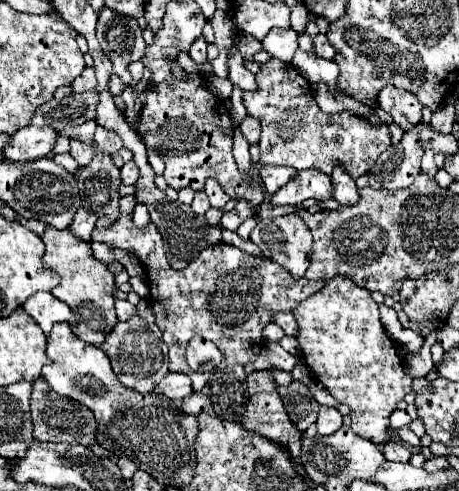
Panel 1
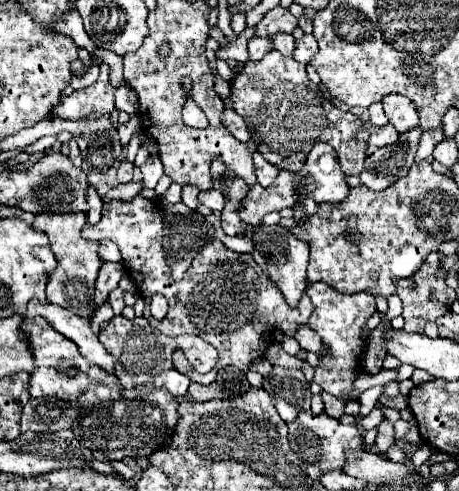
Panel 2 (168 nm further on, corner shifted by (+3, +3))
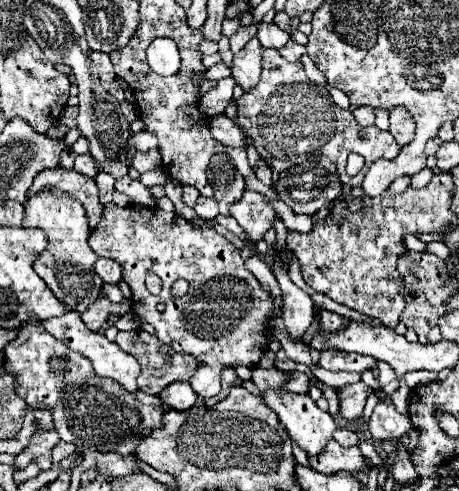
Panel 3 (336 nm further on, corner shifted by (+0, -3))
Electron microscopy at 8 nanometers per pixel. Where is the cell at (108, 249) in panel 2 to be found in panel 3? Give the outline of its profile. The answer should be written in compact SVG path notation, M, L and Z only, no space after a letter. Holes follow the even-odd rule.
M98 258L94 264L94 270L106 284L118 284L122 280L122 266L116 260Z

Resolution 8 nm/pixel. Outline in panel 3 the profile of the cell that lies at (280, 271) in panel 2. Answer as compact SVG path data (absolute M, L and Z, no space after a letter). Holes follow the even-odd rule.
M274 256L272 262L272 272L282 288L282 300L284 300L284 314L282 320L294 340L300 340L302 334L308 330L312 318L314 318L314 302L312 298L298 288L288 274L288 268L282 260L282 256Z

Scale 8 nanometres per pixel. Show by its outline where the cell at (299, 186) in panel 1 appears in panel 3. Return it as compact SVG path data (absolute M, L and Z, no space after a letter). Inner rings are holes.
M246 190L242 200L230 206L230 216L236 218L252 242L258 242L266 230L272 228L278 214L274 212L272 202L266 200L260 192Z

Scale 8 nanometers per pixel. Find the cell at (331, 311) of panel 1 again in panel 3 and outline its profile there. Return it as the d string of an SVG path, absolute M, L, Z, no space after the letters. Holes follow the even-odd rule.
M318 308L320 314L320 326L326 328L326 332L338 332L338 328L342 328L342 324L346 324L346 316L340 316L336 312L330 312L326 308Z

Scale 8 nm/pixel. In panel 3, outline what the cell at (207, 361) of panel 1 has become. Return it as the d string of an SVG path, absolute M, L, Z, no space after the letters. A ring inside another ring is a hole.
M130 330L130 332L118 332L116 344L128 352L130 356L134 356L142 368L142 374L138 376L138 388L142 392L148 394L160 394L160 390L176 380L190 380L190 376L194 374L194 370L198 368L198 360L194 360L194 356L190 354L180 354L174 352L172 348L166 348L166 344L162 344L156 336L144 332L144 330Z

